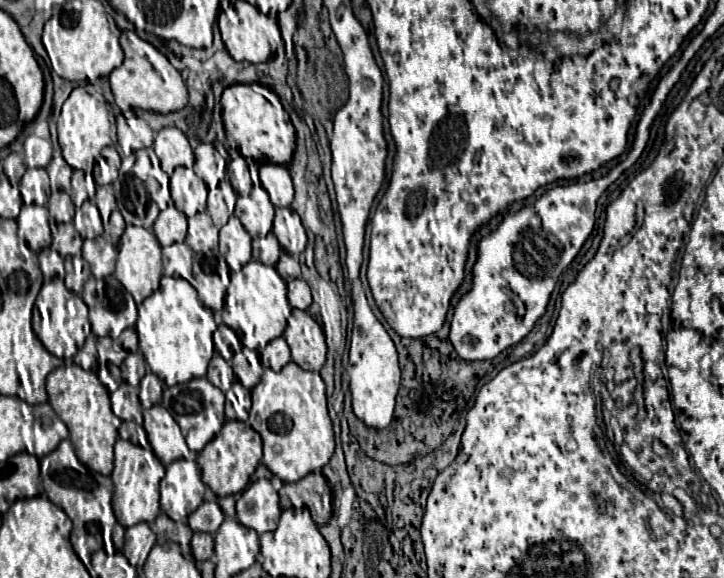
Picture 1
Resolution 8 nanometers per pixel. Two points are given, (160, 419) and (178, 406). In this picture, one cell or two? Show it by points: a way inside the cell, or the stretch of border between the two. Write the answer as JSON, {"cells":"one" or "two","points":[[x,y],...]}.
{"cells":"two","points":[[160,403],[169,411],[169,414],[173,416],[175,422],[180,426],[189,450],[196,453]]}

